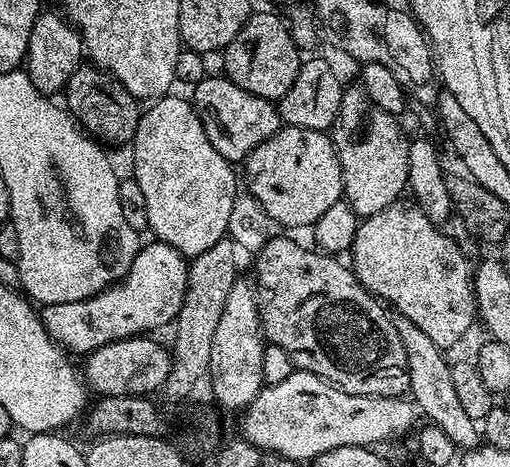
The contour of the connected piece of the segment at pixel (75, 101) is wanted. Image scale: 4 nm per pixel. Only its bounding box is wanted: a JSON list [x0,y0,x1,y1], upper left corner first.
[64,64,142,143]

